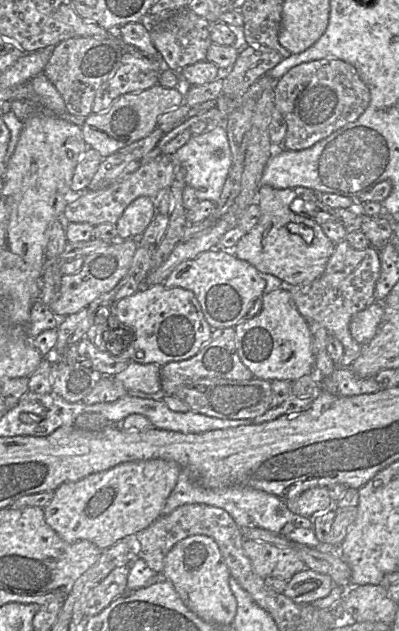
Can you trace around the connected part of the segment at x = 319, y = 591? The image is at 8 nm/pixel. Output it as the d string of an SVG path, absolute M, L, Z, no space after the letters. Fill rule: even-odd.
M306 568L287 581L283 594L296 603L312 603L327 596L334 586L330 576Z

